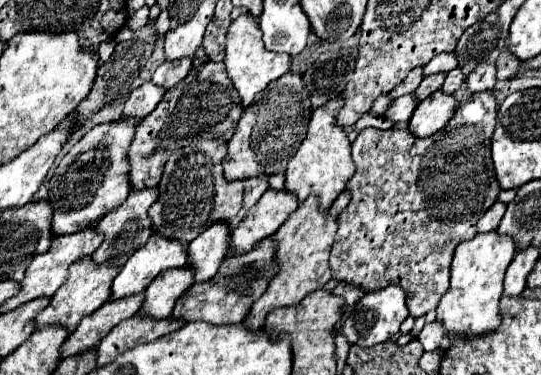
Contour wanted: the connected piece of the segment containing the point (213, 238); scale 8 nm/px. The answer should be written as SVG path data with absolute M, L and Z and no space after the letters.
M217 223L205 229L193 243L189 243L187 269L193 271L193 283L205 283L213 277L229 251L227 223Z

